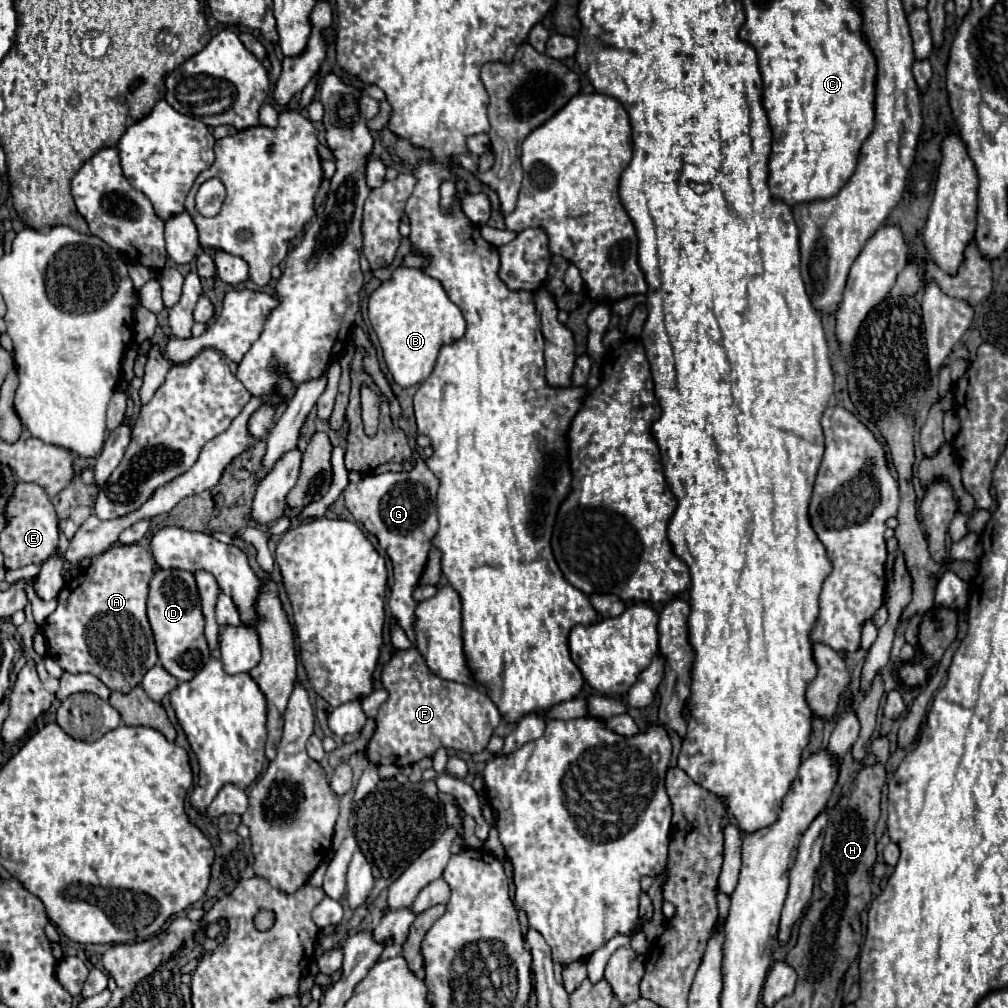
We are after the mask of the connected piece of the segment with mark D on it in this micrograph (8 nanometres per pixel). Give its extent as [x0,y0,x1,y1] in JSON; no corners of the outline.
[147,570,211,682]

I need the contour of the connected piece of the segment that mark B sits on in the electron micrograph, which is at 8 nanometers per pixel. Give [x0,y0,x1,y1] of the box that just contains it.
[369,266,465,388]

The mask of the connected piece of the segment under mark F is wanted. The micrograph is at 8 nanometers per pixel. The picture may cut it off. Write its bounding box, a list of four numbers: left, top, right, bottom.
[367,648,501,766]

